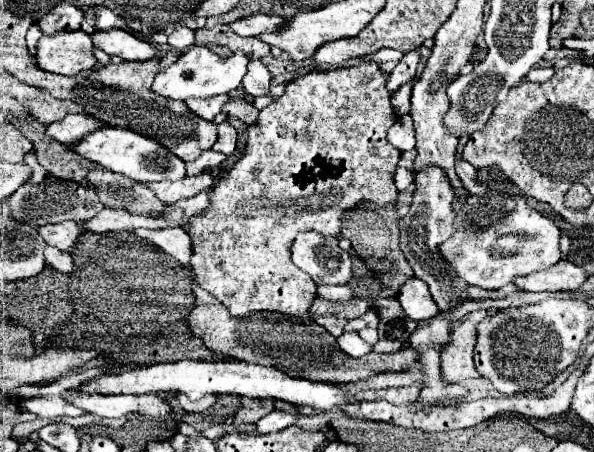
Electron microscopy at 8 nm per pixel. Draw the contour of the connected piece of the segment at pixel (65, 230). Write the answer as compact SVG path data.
M64 221L64 223L56 223L56 225L44 225L38 231L40 231L40 237L44 237L48 245L58 247L60 251L68 251L74 245L74 241L82 229L74 221Z

